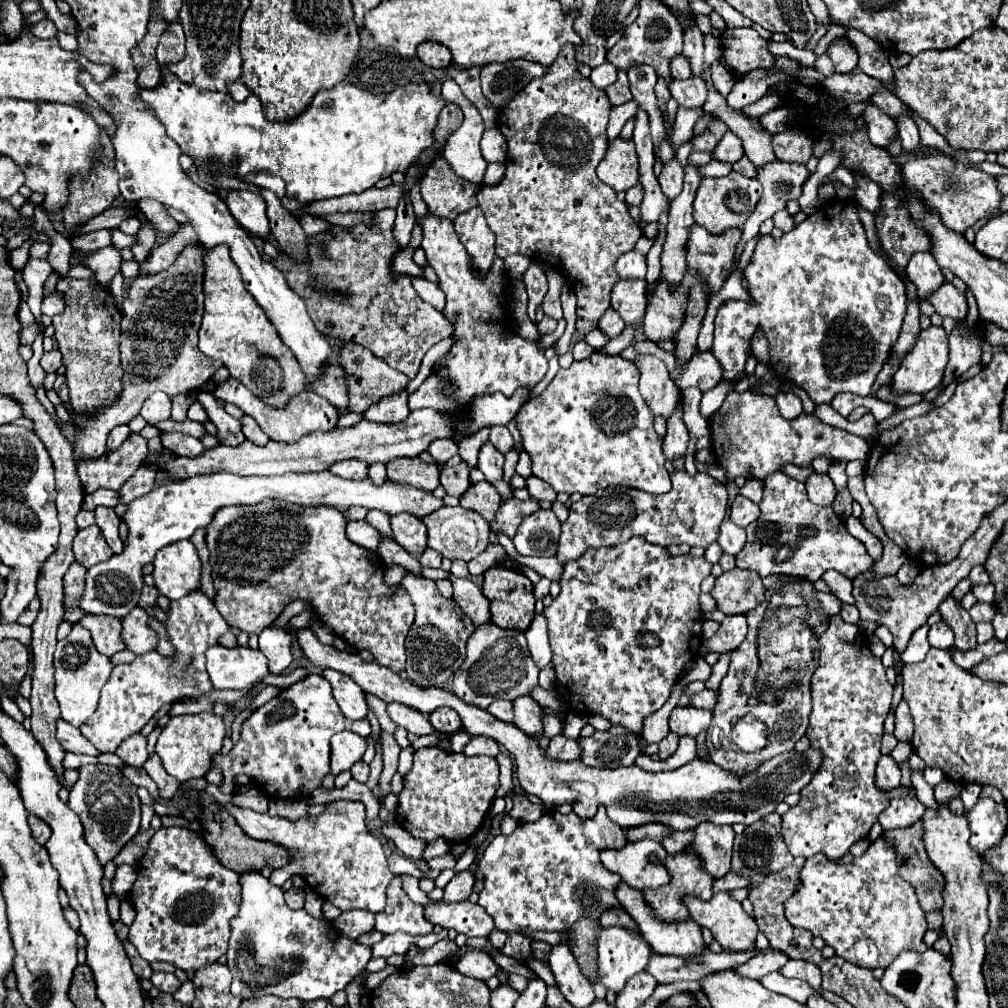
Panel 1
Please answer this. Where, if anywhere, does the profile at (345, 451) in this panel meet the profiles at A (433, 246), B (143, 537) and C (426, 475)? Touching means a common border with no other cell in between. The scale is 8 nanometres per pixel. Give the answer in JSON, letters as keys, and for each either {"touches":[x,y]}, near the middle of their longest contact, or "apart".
{"A":{"touches":[442,414]},"B":{"touches":[248,475]},"C":{"touches":[401,457]}}

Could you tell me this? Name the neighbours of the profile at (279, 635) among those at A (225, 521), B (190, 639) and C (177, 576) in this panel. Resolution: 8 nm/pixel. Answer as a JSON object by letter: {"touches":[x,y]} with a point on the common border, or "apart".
{"A":{"touches":[265,628]},"B":"apart","C":"apart"}

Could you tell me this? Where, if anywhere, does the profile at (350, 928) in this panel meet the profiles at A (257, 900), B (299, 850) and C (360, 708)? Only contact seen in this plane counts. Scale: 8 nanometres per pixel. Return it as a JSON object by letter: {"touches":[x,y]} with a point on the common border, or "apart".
{"A":{"touches":[346,937]},"B":{"touches":[359,909]},"C":"apart"}

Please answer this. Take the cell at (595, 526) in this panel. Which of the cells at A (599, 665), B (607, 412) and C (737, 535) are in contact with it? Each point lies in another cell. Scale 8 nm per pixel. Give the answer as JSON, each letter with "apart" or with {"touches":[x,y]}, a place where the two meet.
{"A":{"touches":[617,544]},"B":{"touches":[633,488]},"C":{"touches":[718,530]}}

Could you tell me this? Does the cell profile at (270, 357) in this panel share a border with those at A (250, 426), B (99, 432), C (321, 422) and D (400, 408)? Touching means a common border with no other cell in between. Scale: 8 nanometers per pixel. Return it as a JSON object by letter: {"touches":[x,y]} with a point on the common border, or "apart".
{"A":"apart","B":{"touches":[203,314]},"C":{"touches":[262,400]},"D":"apart"}

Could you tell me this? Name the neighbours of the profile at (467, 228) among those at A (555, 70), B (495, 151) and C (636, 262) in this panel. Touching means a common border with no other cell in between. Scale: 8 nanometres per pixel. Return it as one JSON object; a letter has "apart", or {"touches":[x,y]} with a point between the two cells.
{"A":{"touches":[489,227]},"B":"apart","C":"apart"}

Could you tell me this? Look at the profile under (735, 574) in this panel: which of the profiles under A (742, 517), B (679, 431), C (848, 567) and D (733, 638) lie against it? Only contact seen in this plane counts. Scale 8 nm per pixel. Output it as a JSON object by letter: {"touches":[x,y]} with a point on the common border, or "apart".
{"A":"apart","B":"apart","C":{"touches":[750,568]},"D":{"touches":[736,613]}}

